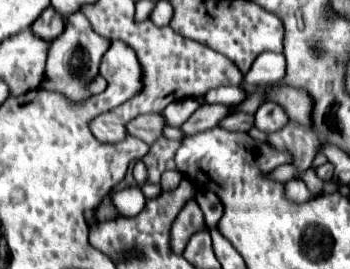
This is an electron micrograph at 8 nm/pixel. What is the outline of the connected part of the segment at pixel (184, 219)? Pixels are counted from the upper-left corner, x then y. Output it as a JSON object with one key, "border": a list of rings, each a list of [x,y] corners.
{"border":[[[191,199],[187,203],[187,207],[177,215],[173,229],[171,229],[171,247],[175,253],[183,253],[187,241],[191,239],[193,233],[207,229],[203,213],[199,209],[199,205],[195,203],[195,199]]]}

